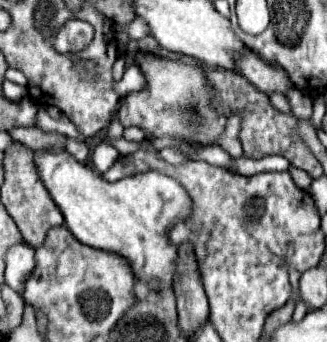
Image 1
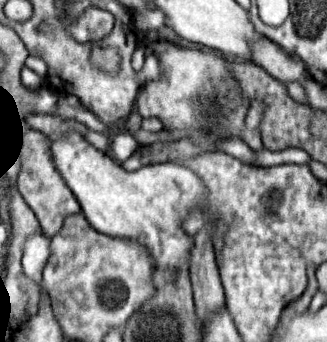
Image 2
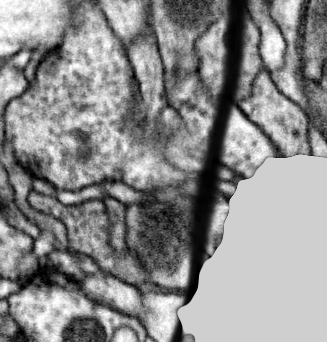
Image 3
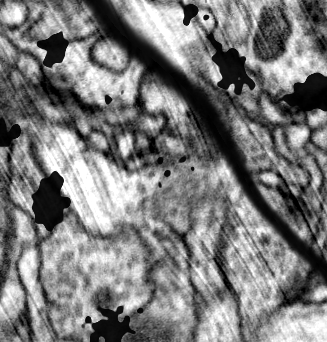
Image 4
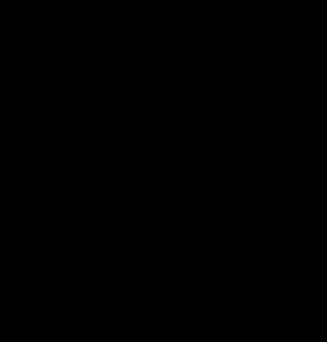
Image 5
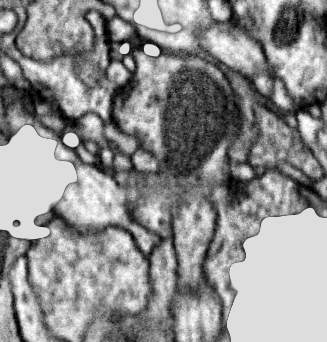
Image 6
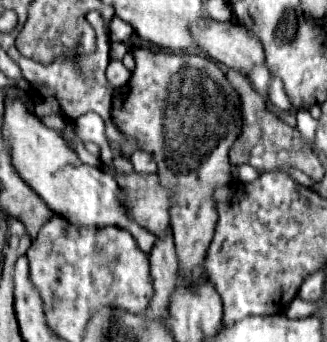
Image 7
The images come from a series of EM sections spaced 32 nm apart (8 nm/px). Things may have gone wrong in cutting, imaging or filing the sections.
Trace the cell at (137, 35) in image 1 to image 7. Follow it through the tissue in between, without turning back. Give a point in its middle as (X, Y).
(117, 30)

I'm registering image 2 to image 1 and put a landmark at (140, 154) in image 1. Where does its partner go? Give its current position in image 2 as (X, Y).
(158, 144)

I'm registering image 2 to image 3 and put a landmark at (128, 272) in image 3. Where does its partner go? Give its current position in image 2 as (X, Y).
(255, 76)

